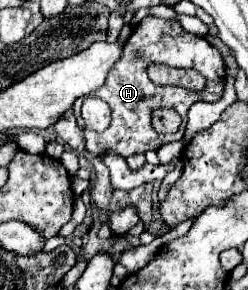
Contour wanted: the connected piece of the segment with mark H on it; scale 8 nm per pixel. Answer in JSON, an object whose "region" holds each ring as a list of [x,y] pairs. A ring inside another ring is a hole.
{"region":[[[147,16],[141,20],[139,28],[133,30],[131,40],[127,42],[127,48],[123,52],[123,58],[113,66],[113,70],[107,76],[107,84],[93,92],[93,96],[109,104],[111,124],[103,132],[85,130],[85,148],[93,154],[119,154],[123,158],[129,158],[133,154],[157,150],[165,142],[181,140],[187,124],[187,110],[191,108],[191,104],[197,100],[217,102],[223,96],[223,86],[225,86],[225,64],[219,50],[207,44],[205,38],[185,32],[177,20],[161,20]],[[151,62],[163,62],[175,68],[195,68],[207,78],[205,88],[199,92],[181,86],[165,86],[165,108],[173,108],[181,116],[181,128],[177,130],[177,134],[171,136],[157,132],[151,124],[153,110],[163,108],[163,86],[157,86],[147,78],[147,64]]]}

